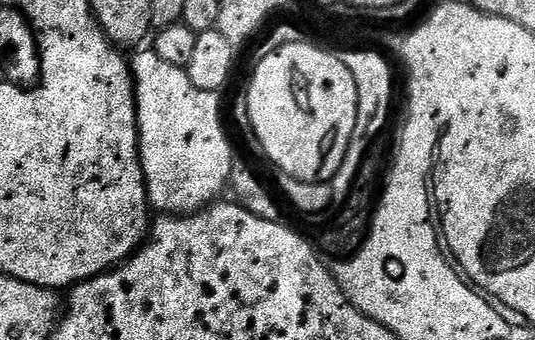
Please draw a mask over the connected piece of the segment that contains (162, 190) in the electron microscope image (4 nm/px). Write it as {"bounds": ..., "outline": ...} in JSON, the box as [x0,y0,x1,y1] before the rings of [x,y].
{"bounds":[130,48,236,216],"outline":[[[142,48],[137,51],[138,54],[130,62],[130,70],[134,73],[134,95],[138,105],[138,155],[142,161],[142,171],[146,177],[146,192],[148,201],[155,211],[165,211],[170,216],[181,216],[184,214],[194,214],[210,205],[212,202],[219,201],[223,197],[222,189],[227,189],[232,172],[232,164],[236,160],[236,154],[230,147],[230,138],[226,135],[226,130],[222,127],[222,97],[219,92],[204,92],[204,88],[196,88],[192,80],[188,80],[185,69],[176,64],[167,64],[165,60],[160,60],[152,48]]]}

